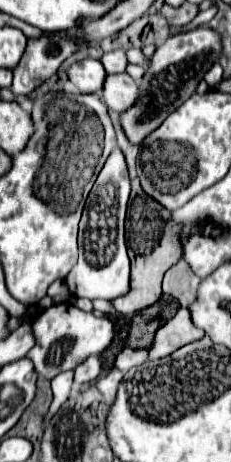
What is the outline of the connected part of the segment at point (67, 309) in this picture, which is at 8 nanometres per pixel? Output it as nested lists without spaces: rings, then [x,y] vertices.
[[[58,303],[44,309],[32,321],[32,335],[36,339],[32,351],[26,355],[32,359],[36,373],[44,379],[52,379],[62,371],[74,369],[90,355],[100,355],[114,337],[114,325],[106,317],[96,317],[94,313],[86,313],[70,303]]]

